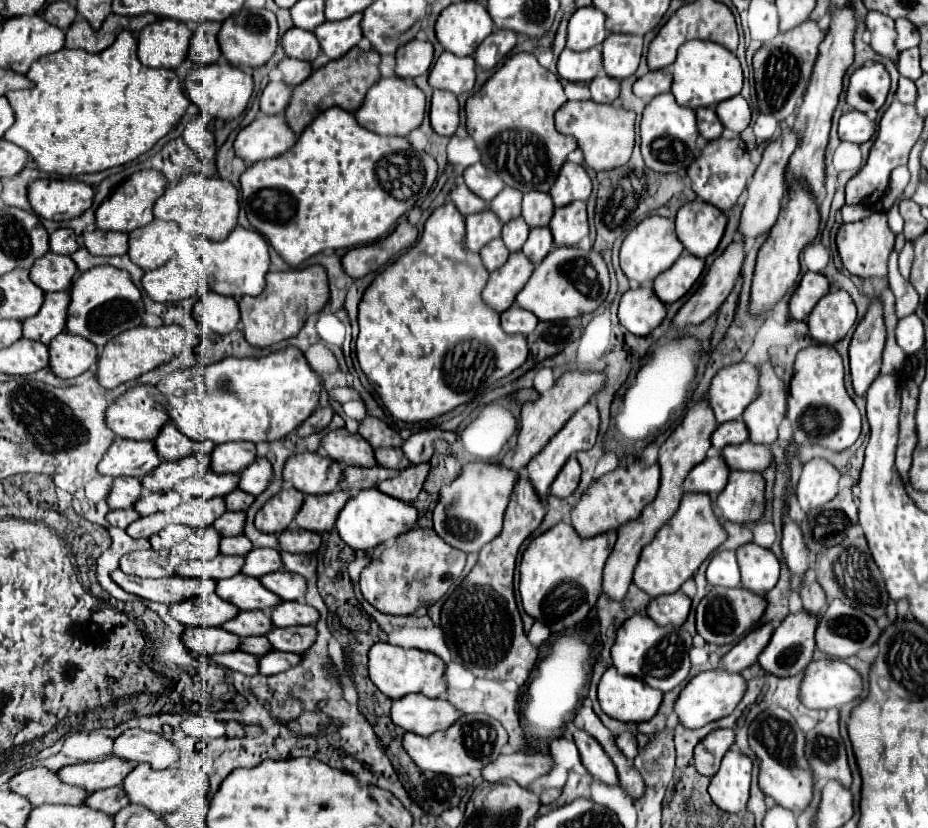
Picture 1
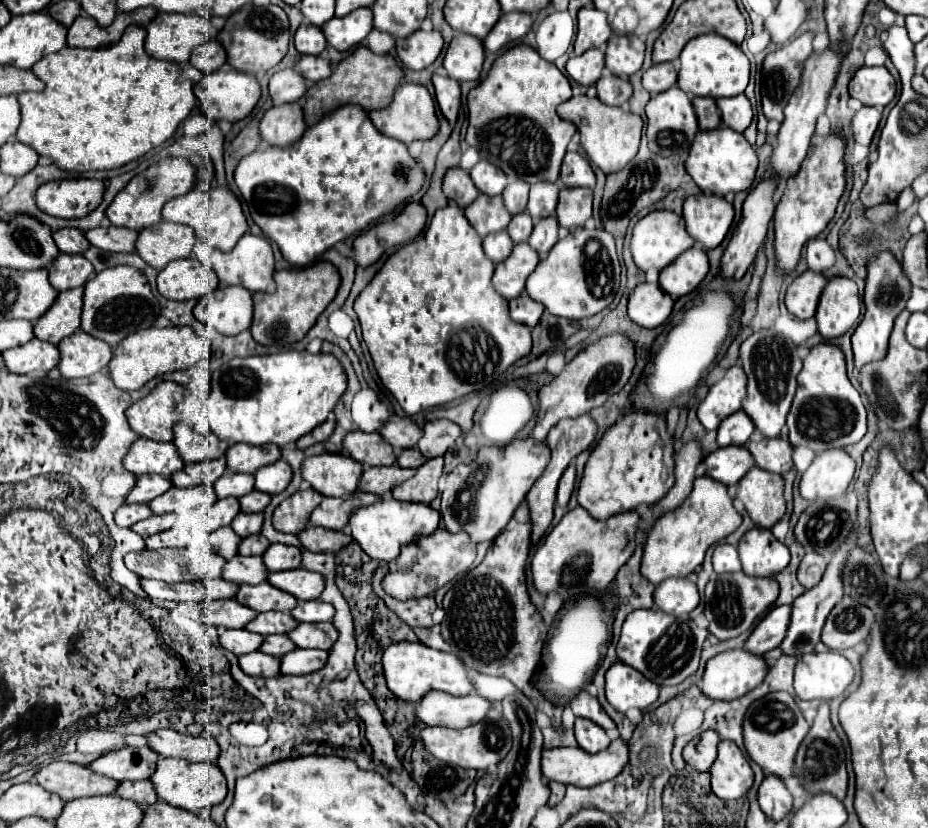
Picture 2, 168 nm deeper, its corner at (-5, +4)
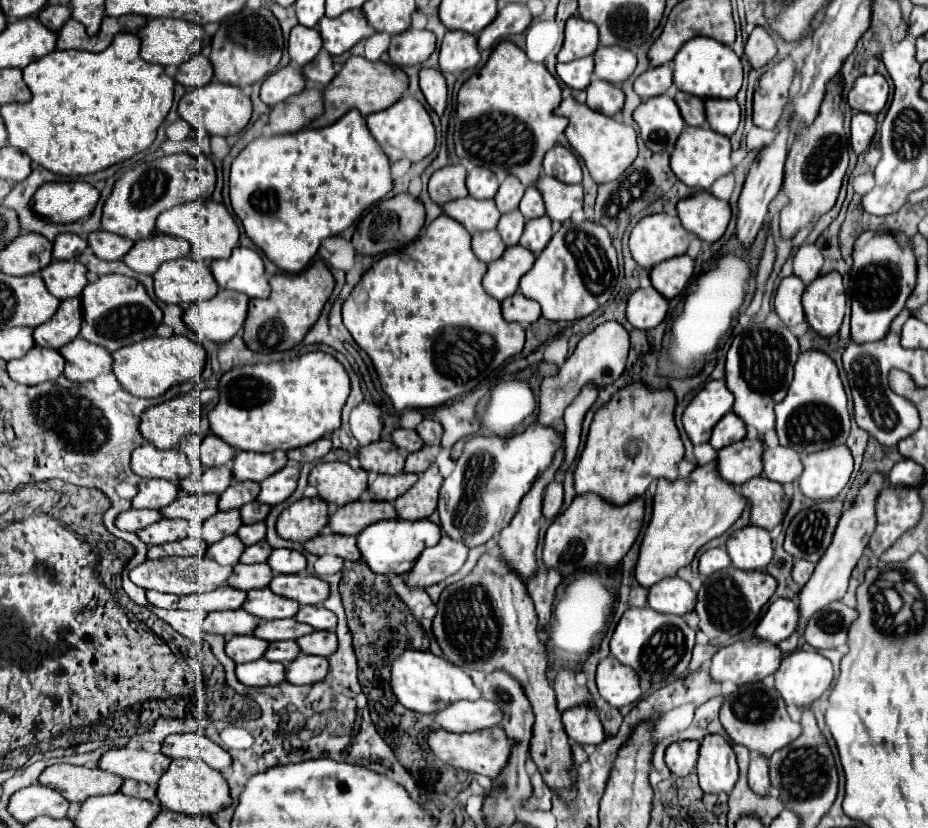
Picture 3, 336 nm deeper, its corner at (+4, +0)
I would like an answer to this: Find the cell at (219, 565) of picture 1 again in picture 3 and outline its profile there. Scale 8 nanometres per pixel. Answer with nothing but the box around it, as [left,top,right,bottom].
[228,564,274,592]

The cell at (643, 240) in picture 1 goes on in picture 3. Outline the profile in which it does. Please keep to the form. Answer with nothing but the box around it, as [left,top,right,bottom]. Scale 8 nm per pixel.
[630,212,696,268]

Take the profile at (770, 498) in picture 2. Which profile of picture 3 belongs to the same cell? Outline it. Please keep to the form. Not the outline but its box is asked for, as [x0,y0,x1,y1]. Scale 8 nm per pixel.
[742,476,788,530]

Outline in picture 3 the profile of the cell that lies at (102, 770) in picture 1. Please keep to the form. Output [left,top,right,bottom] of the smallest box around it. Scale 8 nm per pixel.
[98,748,172,784]

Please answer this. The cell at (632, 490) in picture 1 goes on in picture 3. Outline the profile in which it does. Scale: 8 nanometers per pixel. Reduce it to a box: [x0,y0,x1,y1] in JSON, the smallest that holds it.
[574,382,684,506]

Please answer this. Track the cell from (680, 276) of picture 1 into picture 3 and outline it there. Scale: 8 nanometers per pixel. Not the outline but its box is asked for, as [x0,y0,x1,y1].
[650,254,694,300]

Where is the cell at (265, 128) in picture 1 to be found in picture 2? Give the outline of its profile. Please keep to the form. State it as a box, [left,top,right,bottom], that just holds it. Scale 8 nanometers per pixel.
[259,102,305,148]

